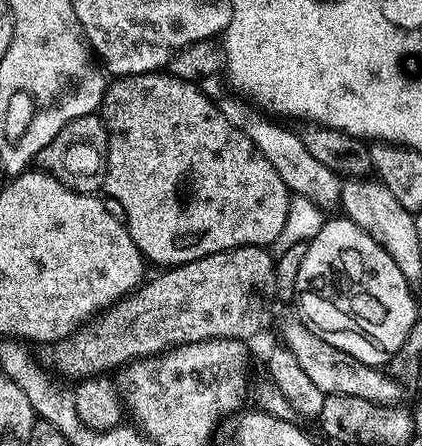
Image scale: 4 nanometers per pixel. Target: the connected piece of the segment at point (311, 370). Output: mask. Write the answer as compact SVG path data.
M299 321L293 323L290 346L294 357L298 357L298 365L302 365L310 381L314 381L314 385L318 385L318 389L322 389L325 395L362 397L362 401L377 403L382 407L394 407L401 402L399 399L402 388L387 370L366 365L350 357L350 353L342 353L342 349L334 349L334 345L310 333L310 329L306 329L303 323Z

